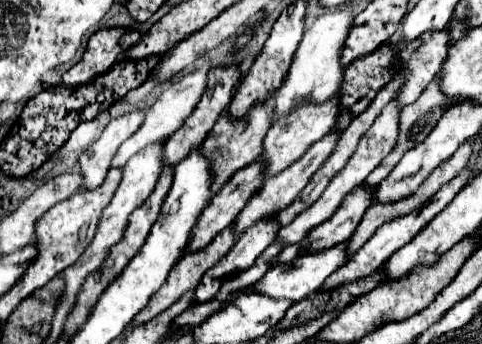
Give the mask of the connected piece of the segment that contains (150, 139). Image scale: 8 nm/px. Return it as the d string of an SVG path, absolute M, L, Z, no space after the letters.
M203 61L193 73L185 73L181 77L181 81L175 81L169 89L165 89L159 95L159 99L145 111L143 125L125 143L121 143L119 151L115 153L115 159L111 161L111 167L123 167L127 163L127 159L133 157L135 153L139 153L143 147L147 147L151 143L157 143L157 141L163 141L173 131L177 131L183 125L183 121L189 117L189 113L195 109L195 105L199 103L201 93L205 91L205 85L207 85L207 71L209 69L211 69L211 61Z

